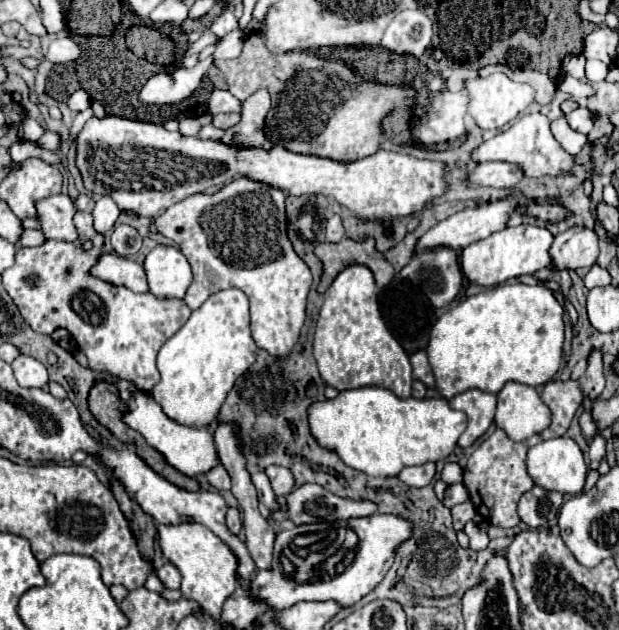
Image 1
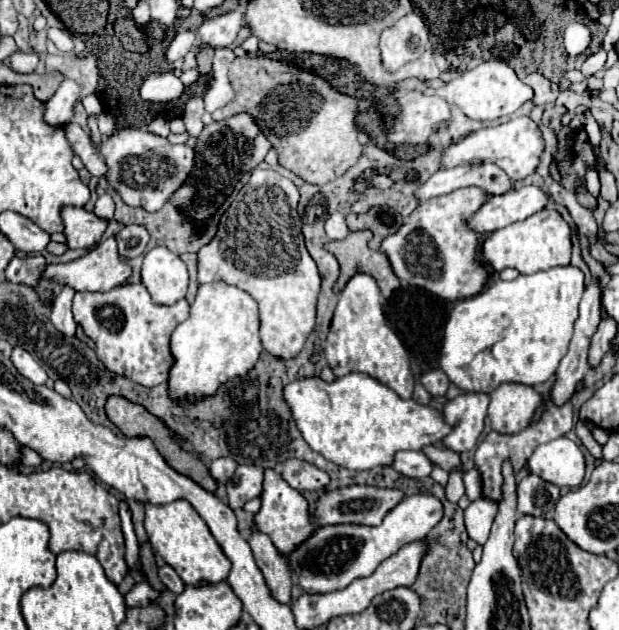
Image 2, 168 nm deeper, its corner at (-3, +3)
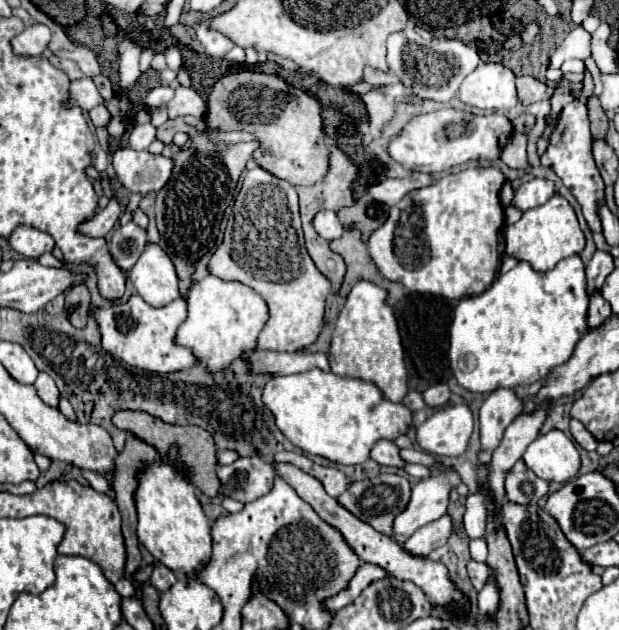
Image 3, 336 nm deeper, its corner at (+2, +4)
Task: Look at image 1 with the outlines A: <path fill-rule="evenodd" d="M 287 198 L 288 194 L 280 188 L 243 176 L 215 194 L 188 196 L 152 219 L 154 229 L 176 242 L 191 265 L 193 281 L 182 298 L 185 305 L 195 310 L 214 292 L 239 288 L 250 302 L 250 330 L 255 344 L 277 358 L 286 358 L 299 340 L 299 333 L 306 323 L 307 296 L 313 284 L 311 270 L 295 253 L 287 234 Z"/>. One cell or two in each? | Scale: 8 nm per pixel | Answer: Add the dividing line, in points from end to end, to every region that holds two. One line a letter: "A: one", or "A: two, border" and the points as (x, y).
A: one

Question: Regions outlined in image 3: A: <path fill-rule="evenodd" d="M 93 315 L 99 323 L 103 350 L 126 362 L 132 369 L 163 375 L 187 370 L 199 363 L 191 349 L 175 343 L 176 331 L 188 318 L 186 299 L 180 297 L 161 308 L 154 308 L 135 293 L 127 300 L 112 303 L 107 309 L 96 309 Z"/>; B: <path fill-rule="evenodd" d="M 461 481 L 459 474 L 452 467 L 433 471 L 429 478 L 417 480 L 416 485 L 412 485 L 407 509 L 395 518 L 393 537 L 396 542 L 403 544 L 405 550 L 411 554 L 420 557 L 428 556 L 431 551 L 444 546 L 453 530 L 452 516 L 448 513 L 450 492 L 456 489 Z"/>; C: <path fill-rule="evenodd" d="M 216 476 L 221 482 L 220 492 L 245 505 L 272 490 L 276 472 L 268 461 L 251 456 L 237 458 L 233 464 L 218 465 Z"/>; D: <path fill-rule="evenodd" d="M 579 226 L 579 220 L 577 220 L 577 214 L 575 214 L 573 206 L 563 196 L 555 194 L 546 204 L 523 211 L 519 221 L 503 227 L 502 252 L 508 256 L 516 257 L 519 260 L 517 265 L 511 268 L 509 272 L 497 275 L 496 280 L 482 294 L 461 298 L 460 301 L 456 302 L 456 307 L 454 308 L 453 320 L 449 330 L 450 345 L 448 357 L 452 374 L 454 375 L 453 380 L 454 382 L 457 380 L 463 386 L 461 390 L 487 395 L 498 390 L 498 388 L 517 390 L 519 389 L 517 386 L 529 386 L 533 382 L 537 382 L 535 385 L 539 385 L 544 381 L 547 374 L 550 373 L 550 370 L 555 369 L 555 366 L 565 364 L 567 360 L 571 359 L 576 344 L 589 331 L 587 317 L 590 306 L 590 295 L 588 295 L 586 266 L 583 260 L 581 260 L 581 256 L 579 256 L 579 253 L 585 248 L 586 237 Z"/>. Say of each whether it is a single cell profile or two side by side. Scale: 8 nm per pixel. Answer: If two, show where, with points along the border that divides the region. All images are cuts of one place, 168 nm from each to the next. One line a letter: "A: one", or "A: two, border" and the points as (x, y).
A: one
B: two, border (447, 513), (445, 512), (437, 519), (419, 527), (403, 544)
C: one
D: two, border (578, 254), (573, 253), (561, 259), (547, 271), (538, 271), (526, 260), (519, 261)

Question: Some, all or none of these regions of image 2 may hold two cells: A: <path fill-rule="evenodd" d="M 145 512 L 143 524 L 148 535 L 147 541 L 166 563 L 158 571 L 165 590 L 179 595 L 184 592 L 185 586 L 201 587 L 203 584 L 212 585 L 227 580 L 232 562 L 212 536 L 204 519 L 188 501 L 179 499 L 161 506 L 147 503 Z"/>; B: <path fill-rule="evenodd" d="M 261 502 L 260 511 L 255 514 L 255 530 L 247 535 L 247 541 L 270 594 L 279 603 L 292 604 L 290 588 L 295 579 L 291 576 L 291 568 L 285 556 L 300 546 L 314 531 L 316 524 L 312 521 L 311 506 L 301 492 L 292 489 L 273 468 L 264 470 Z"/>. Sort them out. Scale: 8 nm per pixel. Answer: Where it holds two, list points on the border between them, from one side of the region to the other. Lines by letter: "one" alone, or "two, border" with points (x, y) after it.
A: two, border (166, 564), (176, 574), (185, 585)
B: two, border (255, 530), (264, 532), (284, 556)

